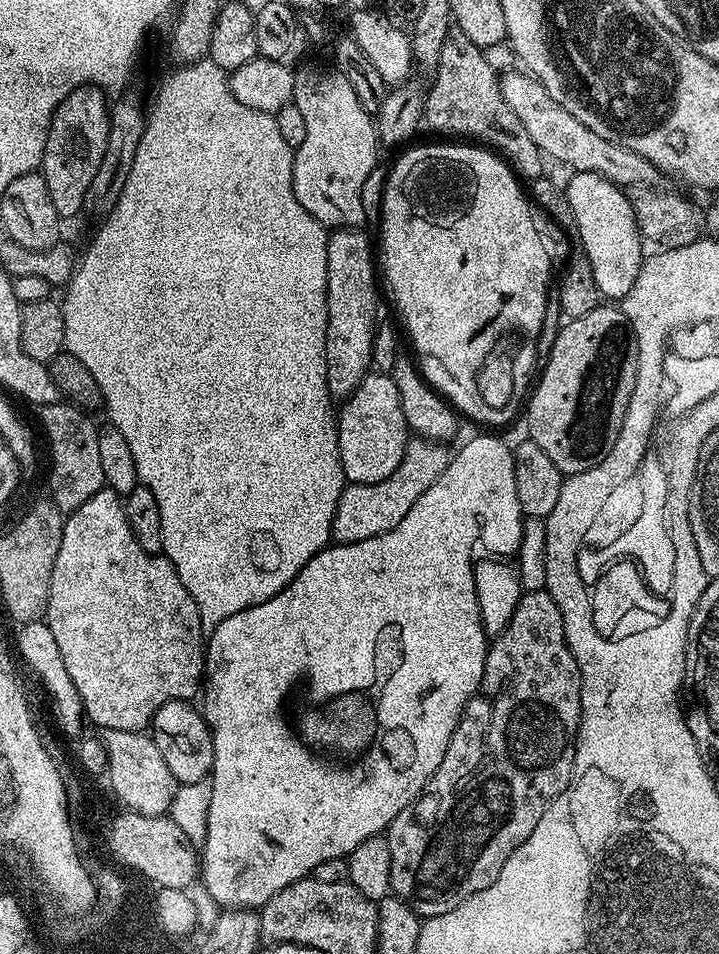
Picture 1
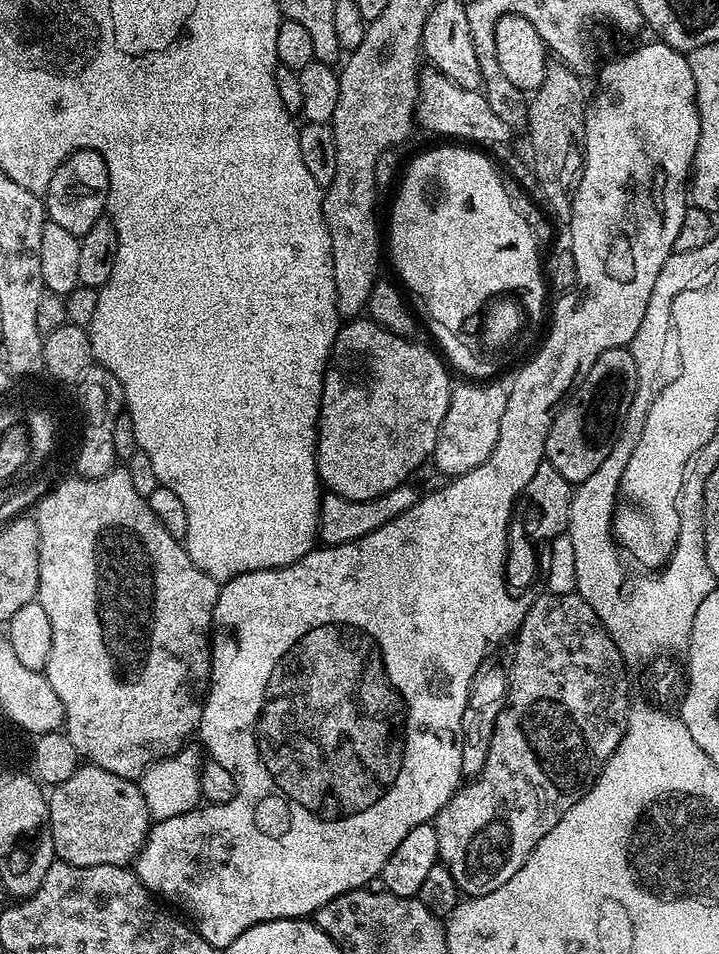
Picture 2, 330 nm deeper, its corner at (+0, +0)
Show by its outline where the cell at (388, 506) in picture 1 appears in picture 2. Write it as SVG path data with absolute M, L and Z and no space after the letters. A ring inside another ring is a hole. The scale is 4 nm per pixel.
M496 382L457 383L452 389L450 406L440 427L436 449L431 459L445 472L445 477L461 476L474 466L482 466L498 442L498 430L502 430L502 414L506 414L508 388Z

